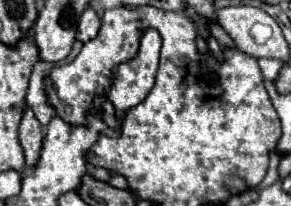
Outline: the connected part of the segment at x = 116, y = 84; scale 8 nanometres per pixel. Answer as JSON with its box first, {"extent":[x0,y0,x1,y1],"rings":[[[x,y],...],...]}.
{"extent":[108,28,162,118],"rings":[[[154,28],[146,30],[140,40],[138,56],[132,62],[120,64],[116,68],[116,74],[112,78],[112,90],[108,98],[116,106],[116,114],[120,118],[124,116],[128,108],[140,104],[150,92],[150,88],[154,86],[160,44],[162,44],[162,38],[158,30]]]}

